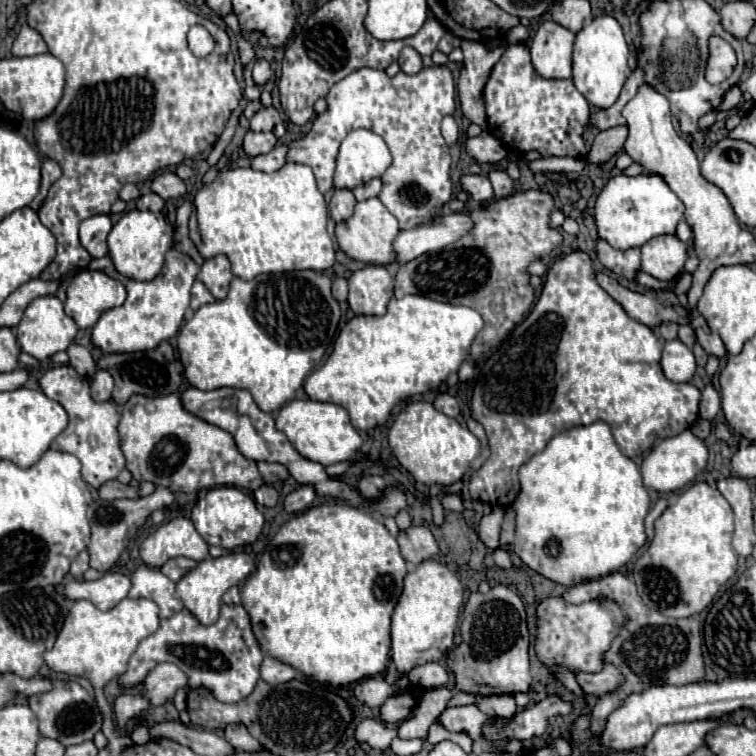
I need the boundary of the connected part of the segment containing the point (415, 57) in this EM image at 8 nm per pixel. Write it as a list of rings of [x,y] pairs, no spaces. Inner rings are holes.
[[[403,47],[401,57],[399,57],[399,65],[401,65],[401,71],[413,75],[423,69],[423,59],[413,47]]]

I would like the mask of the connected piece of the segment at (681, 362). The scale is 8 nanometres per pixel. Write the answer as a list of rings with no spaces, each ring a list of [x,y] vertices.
[[[679,339],[665,341],[661,367],[667,379],[671,379],[673,383],[685,383],[695,373],[695,357],[691,349],[683,345]]]

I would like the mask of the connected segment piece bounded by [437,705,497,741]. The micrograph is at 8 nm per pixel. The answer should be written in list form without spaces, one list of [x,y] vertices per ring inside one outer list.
[[[461,705],[461,707],[449,707],[445,709],[439,719],[445,729],[453,733],[467,733],[473,741],[483,737],[483,727],[493,725],[497,719],[479,711],[477,705]]]

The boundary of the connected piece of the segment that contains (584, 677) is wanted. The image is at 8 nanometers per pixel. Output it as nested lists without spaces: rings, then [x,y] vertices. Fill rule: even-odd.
[[[603,663],[603,669],[599,673],[575,671],[575,679],[585,693],[603,695],[607,691],[613,691],[621,683],[623,677],[619,675],[617,667],[611,667],[611,663]]]

